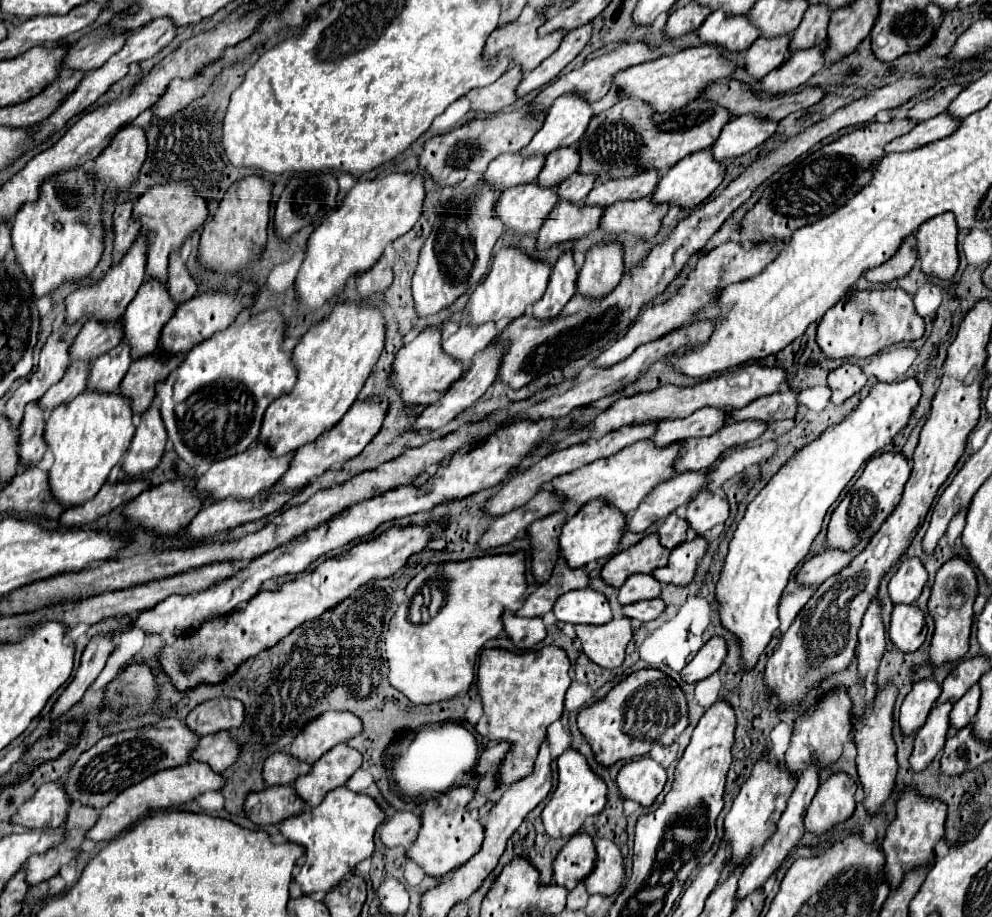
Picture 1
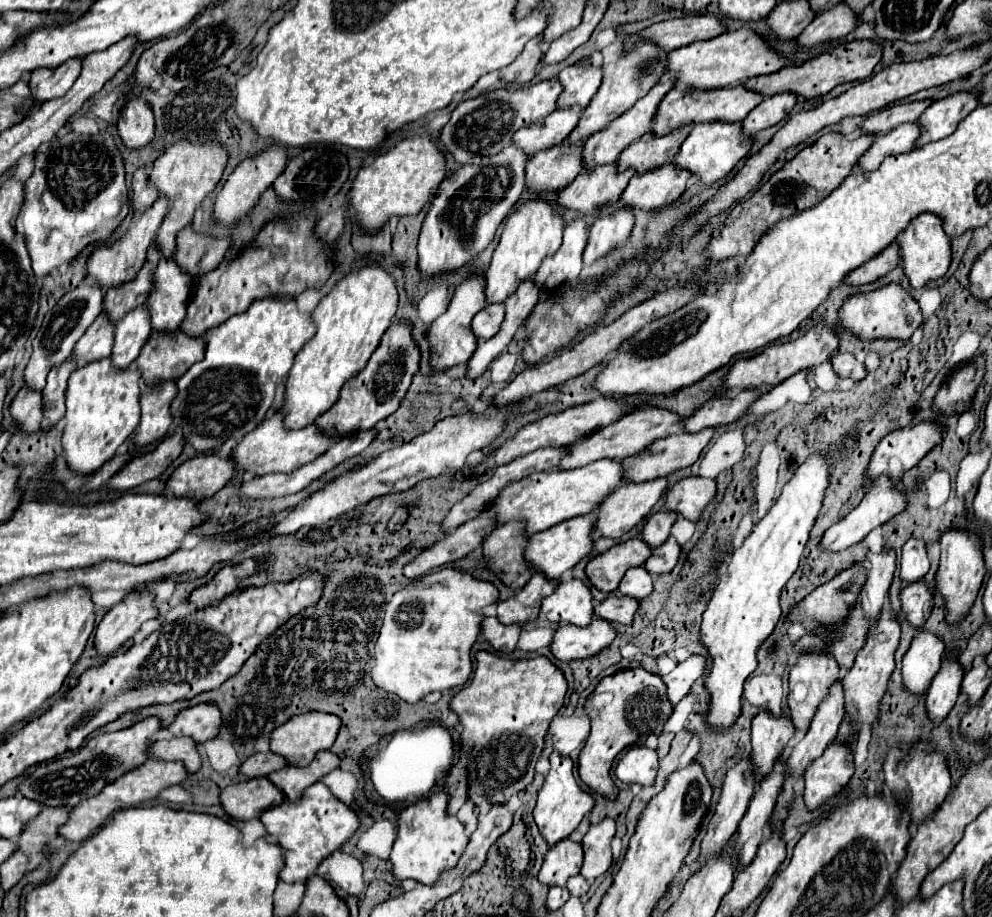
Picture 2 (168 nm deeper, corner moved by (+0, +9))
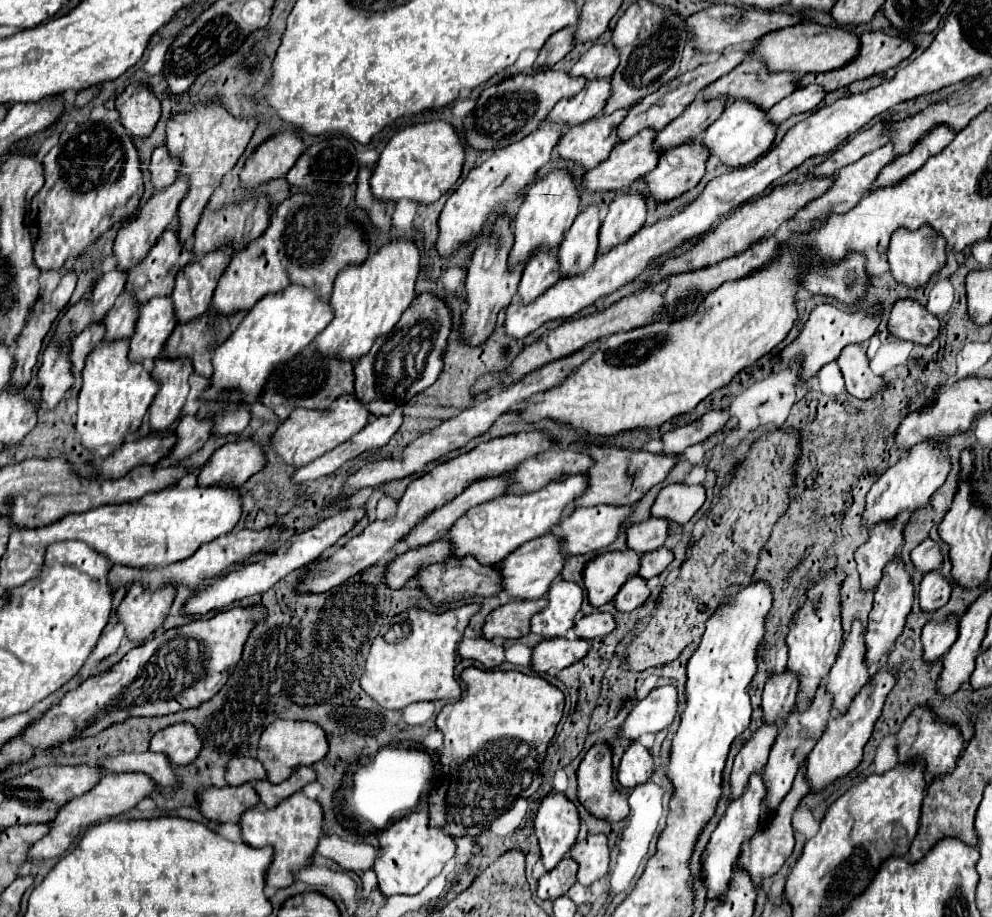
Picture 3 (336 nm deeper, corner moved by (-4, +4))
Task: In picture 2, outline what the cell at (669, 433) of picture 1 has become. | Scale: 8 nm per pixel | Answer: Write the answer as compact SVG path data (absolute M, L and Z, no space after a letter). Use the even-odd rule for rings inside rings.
M648 407L648 409L634 411L628 417L620 419L618 423L598 429L596 433L586 437L586 441L570 445L572 453L568 455L568 461L562 461L558 467L560 469L568 469L568 467L574 469L574 467L582 467L582 465L594 463L598 459L606 459L606 457L608 459L626 459L626 457L638 455L644 449L648 449L654 441L658 441L662 437L668 437L672 429L682 431L684 429L684 421L686 421L686 417L682 417L678 413L672 413L672 411L666 411L666 409L658 409L658 407Z

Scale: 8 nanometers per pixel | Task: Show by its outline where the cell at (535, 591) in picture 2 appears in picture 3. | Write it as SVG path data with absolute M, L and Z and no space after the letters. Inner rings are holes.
M532 600L532 602L508 602L506 606L496 608L492 614L486 616L482 626L484 638L500 640L500 638L520 638L530 632L530 618L532 614L540 612L546 606L546 600Z

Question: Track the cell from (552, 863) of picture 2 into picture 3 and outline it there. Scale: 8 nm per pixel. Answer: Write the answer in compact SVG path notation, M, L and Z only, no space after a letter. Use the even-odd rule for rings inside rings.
M564 856L558 866L546 872L538 880L538 898L542 900L556 900L564 896L576 884L576 862L570 856Z

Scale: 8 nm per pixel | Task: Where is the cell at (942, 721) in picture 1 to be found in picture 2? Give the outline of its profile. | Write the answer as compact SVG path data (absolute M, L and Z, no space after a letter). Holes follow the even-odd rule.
M944 657L940 673L934 677L932 685L926 691L926 711L928 711L928 719L934 725L940 725L954 707L960 693L962 677L964 673L960 673L960 665L956 665L956 657Z

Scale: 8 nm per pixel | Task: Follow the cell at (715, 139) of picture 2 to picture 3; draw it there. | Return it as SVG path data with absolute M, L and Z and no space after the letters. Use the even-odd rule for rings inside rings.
M736 100L726 106L722 116L708 126L704 134L704 144L708 146L712 156L718 156L722 164L732 168L742 168L746 164L752 164L756 158L760 158L768 148L772 146L776 138L776 124L772 124L766 116L766 110L758 108L750 100Z

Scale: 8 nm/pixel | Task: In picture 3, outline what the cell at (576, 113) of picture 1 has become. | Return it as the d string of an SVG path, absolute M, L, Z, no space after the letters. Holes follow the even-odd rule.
M594 44L588 52L580 56L580 60L572 66L572 76L584 76L586 80L608 78L614 74L618 66L618 50L608 44Z

